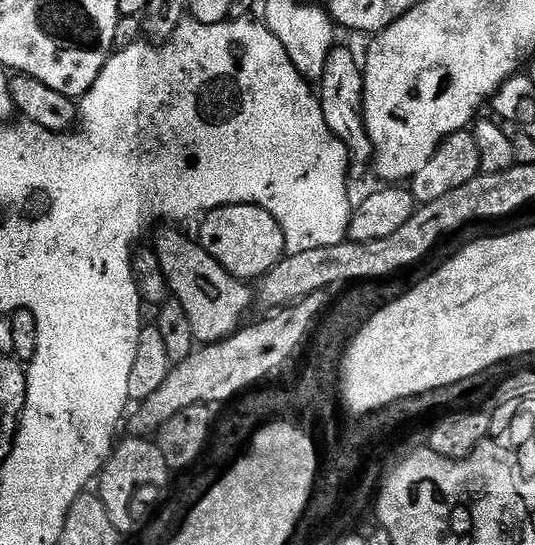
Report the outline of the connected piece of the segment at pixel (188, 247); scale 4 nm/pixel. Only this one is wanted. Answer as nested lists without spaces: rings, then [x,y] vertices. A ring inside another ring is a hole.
[[[161,226],[158,228],[161,229],[154,234],[151,248],[157,253],[159,266],[162,267],[172,299],[177,300],[179,305],[183,306],[184,313],[187,314],[187,319],[193,331],[194,341],[201,346],[216,344],[237,332],[242,327],[243,321],[241,319],[244,318],[245,311],[249,308],[249,303],[251,305],[254,303],[254,289],[246,281],[238,280],[232,274],[228,273],[196,239],[192,238],[192,240],[188,240],[177,229],[180,227]]]

